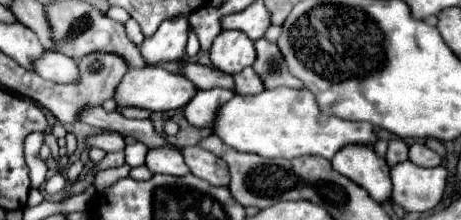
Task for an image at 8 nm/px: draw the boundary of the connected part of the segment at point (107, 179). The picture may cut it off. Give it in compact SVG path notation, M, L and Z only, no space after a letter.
M123 164L119 168L109 168L109 170L99 172L97 178L95 178L95 188L101 192L105 186L111 186L119 178L127 178L129 176L129 170L131 170L131 166L129 164Z

